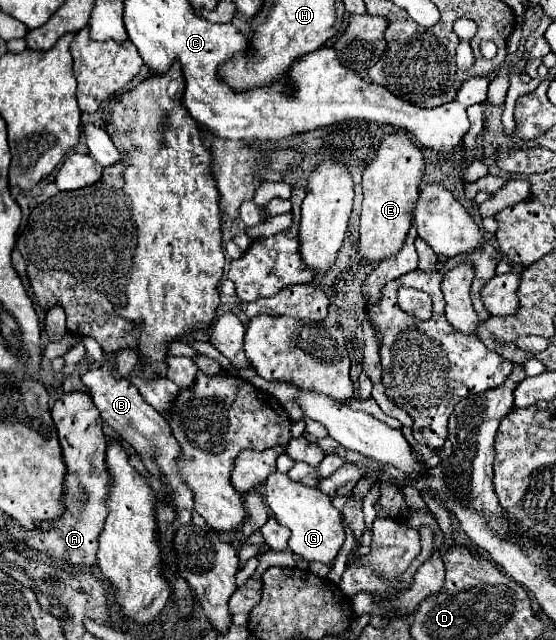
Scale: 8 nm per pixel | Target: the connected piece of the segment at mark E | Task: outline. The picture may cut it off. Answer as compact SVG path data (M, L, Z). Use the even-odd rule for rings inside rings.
M395 133L383 139L377 157L363 171L363 209L359 227L359 253L371 263L379 265L391 255L399 253L407 231L413 221L413 205L417 201L419 185L423 177L423 153L421 149L403 133Z

